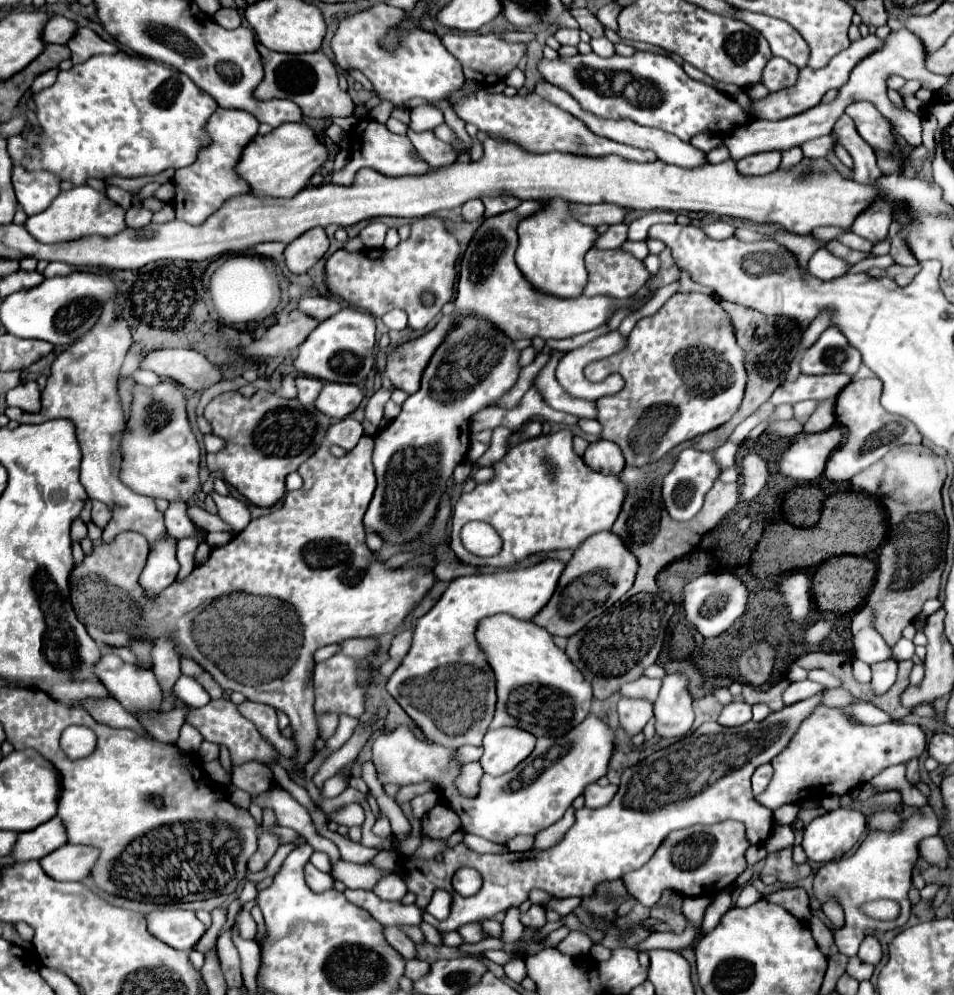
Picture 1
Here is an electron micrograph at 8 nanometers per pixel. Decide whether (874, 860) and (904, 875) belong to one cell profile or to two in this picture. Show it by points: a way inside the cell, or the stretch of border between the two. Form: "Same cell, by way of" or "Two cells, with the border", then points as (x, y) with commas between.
Same cell, by way of (888, 871)

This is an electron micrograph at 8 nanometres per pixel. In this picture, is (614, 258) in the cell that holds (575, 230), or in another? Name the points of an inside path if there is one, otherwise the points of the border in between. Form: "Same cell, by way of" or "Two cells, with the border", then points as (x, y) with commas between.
Two cells, with the border (582, 294), (585, 285), (587, 285), (587, 279), (589, 279), (589, 273), (587, 273), (584, 258), (585, 255), (591, 249), (594, 248)

